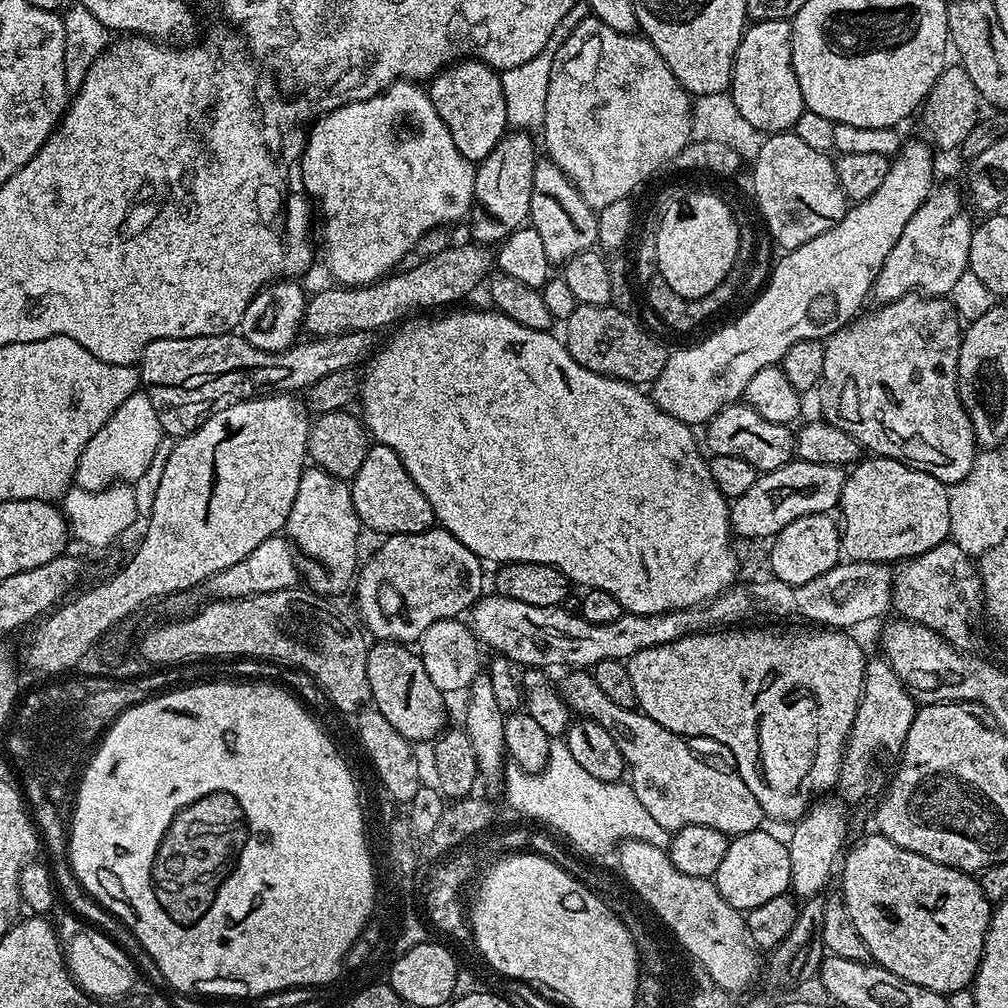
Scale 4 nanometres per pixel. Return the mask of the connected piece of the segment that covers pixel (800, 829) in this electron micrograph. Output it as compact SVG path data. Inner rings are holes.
M828 798L817 799L811 805L808 812L795 823L793 828L796 829L793 830L792 837L787 837L786 840L790 854L791 891L800 898L819 896L825 891L823 888L827 884L828 878L831 874L833 877L834 874L832 866L835 862L837 865L841 855L840 847L843 846L844 839L848 836L849 805L840 798L824 799Z

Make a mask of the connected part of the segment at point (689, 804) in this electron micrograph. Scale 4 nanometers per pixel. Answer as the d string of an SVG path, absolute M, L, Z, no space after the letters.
M584 670L569 671L564 680L562 695L577 717L598 722L618 742L618 750L624 755L627 771L632 772L630 783L638 802L658 822L658 826L675 830L682 826L701 824L724 832L729 838L757 831L766 817L758 798L750 794L744 779L735 771L719 772L712 764L699 760L688 749L689 741L683 736L658 726L654 718L639 710L631 712L615 704L600 689L596 680L591 680Z

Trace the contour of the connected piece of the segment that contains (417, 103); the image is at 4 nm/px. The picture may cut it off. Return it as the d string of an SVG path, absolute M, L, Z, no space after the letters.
M397 80L395 84L389 86L387 92L379 92L369 100L344 104L341 108L335 108L333 112L319 117L313 124L316 125L308 132L308 145L305 146L304 157L300 160L300 172L304 175L303 191L313 201L316 199L320 203L320 212L324 215L324 264L328 267L329 274L336 279L333 281L337 285L367 286L385 279L428 230L432 227L452 226L455 220L462 219L464 215L465 219L473 211L476 194L473 161L458 154L458 146L454 146L454 138L450 138L450 130L446 130L442 118L438 118L438 110L434 110L431 98L419 83Z

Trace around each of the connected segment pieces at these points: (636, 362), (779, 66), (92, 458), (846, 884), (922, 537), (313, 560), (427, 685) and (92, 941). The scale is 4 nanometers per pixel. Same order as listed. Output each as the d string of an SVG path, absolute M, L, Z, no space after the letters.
M577 304L574 314L570 314L570 318L562 324L562 339L574 362L594 374L609 376L612 380L625 380L637 386L651 385L658 374L662 374L669 349L663 348L638 321L630 317L627 311L606 304Z
M758 20L749 23L744 29L744 36L736 51L736 61L732 71L730 89L734 105L748 122L760 133L775 134L795 129L798 118L805 112L802 90L798 86L798 78L794 74L792 61L792 25L787 20Z
M137 390L133 396L126 398L122 406L111 418L86 442L78 458L74 477L75 487L91 492L100 492L112 484L136 482L148 472L148 467L161 455L160 443L166 440L165 432L159 424L157 411L151 406L147 391Z
M871 834L843 857L844 869L839 869L840 888L844 905L854 922L858 938L868 947L869 957L882 965L890 974L898 974L914 986L951 994L967 989L976 979L980 961L984 958L984 943L988 937L988 923L992 921L994 905L982 894L980 881L975 875L959 872L957 868L942 866L894 846L890 838Z
M873 455L872 460L861 459L845 475L838 505L842 521L840 534L841 553L849 561L862 564L884 564L888 560L903 562L913 556L921 556L926 550L945 543L949 539L950 509L948 488L931 476L930 472L914 470L897 460Z
M305 467L298 482L298 494L294 494L294 506L290 506L286 536L293 549L303 559L304 556L308 559L302 564L302 580L313 588L311 591L317 597L336 596L353 587L358 575L356 559L360 556L360 532L362 525L354 510L351 487L326 470Z
M391 642L373 643L366 658L366 678L370 678L371 703L402 738L409 742L432 742L445 731L449 723L445 693L430 682L430 674L426 674L419 655L411 647Z
M78 917L74 921L74 932L57 932L57 936L73 979L88 995L106 1000L131 990L138 974L136 964L105 932Z

